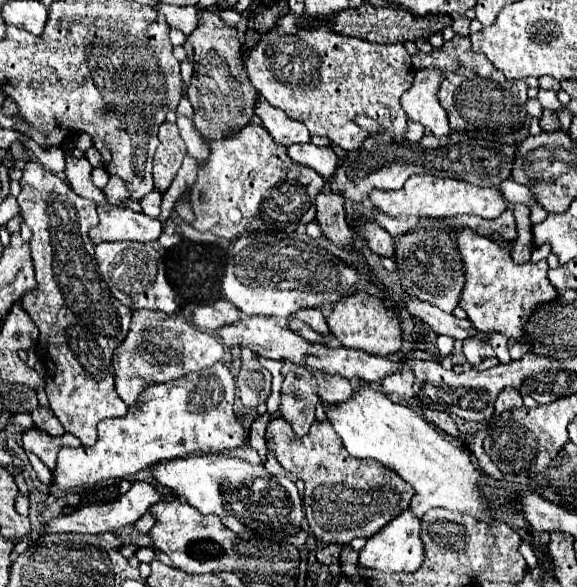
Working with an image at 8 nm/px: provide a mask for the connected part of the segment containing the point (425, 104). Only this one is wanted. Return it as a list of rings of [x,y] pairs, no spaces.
[[[417,69],[413,87],[401,97],[401,105],[411,121],[421,123],[437,137],[449,137],[447,113],[437,99],[437,91],[445,75],[439,69]]]

